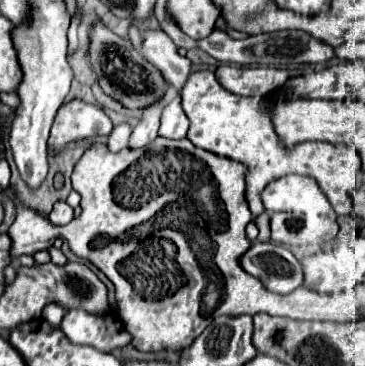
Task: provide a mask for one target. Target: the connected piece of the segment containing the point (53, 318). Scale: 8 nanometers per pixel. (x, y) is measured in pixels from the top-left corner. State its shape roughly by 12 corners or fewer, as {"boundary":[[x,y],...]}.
{"boundary":[[50,302],[46,310],[42,310],[42,318],[52,326],[60,326],[64,306],[56,306]]}

